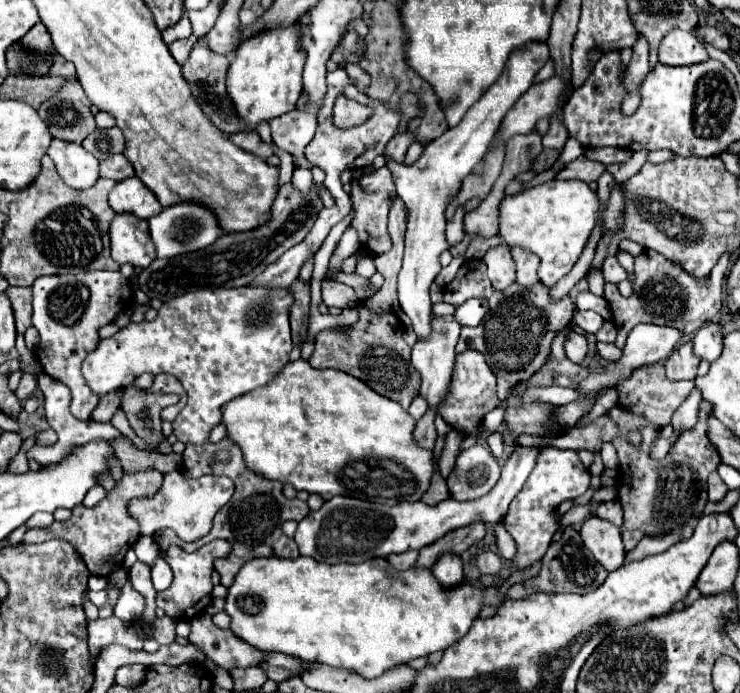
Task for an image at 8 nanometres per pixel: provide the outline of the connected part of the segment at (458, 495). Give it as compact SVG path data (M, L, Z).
M471 446L457 456L455 468L447 478L447 486L455 500L477 500L495 486L499 474L501 468L493 454L483 446Z

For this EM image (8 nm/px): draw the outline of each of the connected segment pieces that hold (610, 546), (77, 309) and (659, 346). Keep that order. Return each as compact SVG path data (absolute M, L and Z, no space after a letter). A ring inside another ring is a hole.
M589 516L581 526L583 544L593 552L595 560L607 570L617 570L625 560L625 548L621 542L621 530L599 516Z
M97 270L97 272L83 272L83 274L67 274L67 276L41 276L35 280L33 284L33 326L39 330L41 334L41 342L35 350L37 360L43 368L43 372L59 382L63 382L69 390L71 390L71 414L79 420L87 420L91 416L91 412L95 410L99 398L89 390L89 386L85 384L85 378L81 374L81 362L85 360L85 356L95 350L99 334L97 330L103 324L109 324L121 310L129 308L133 300L133 292L129 286L129 280L119 272L111 272L111 270Z
M639 324L631 330L629 338L627 338L627 346L623 348L623 356L617 364L613 366L607 366L603 374L599 376L589 376L587 380L583 380L577 388L577 392L585 394L585 396L591 396L595 398L595 394L601 390L601 388L611 388L615 386L619 380L623 380L625 376L629 376L629 372L633 372L635 368L641 368L641 366L647 366L647 364L655 364L655 362L661 362L665 360L673 350L675 346L683 340L683 332L677 330L677 328L669 328L669 326L655 326L655 324Z

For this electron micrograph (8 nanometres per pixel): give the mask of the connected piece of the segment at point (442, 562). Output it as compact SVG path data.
M441 554L437 558L437 562L433 564L433 574L437 576L437 580L445 586L455 586L461 582L463 578L463 562L457 554Z

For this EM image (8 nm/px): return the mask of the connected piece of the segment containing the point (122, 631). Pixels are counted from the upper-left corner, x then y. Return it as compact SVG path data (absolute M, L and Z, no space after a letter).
M115 616L107 620L89 620L89 652L91 656L99 656L99 650L109 644L123 644L129 650L142 650L143 640L139 640L133 622L117 620Z

